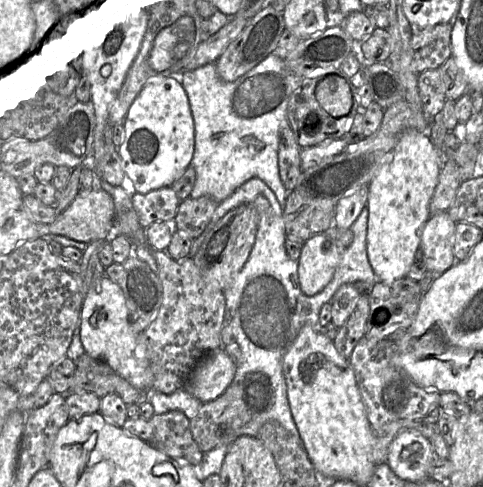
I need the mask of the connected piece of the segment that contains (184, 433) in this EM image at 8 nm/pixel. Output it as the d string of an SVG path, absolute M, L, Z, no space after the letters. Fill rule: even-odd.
M173 410L154 414L150 420L128 418L123 429L170 458L198 466L204 453L193 439L190 422L184 413Z

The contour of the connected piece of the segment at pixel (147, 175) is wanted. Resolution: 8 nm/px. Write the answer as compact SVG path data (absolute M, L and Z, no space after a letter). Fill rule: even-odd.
M150 77L131 103L124 118L124 138L118 148L123 170L132 181L134 191L147 193L172 183L191 164L195 144L195 128L188 96L180 81L171 77Z

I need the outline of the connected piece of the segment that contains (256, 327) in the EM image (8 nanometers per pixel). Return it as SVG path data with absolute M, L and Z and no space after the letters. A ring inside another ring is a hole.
M251 178L237 188L215 209L209 226L216 224L227 212L241 205L250 204L258 213L258 227L250 255L230 287L223 291L225 297L224 324L227 324L242 352L241 363L237 365L237 376L249 372L263 372L269 378L275 391L274 402L267 412L257 417L268 417L279 422L295 437L300 437L292 417L287 396L287 385L283 373L283 357L293 344L301 328L309 324L319 333L325 334L320 324L319 313L323 304L332 300L338 288L344 284L376 283L377 277L367 256L368 209L365 206L350 230L353 241L341 252L338 266L332 280L319 293L306 296L300 288L298 261L288 257L285 250L285 225L283 210L272 190L259 178Z

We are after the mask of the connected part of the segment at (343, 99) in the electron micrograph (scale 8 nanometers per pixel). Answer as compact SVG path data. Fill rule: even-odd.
M337 74L324 75L317 82L314 94L320 107L333 118L345 116L351 108L349 85Z

